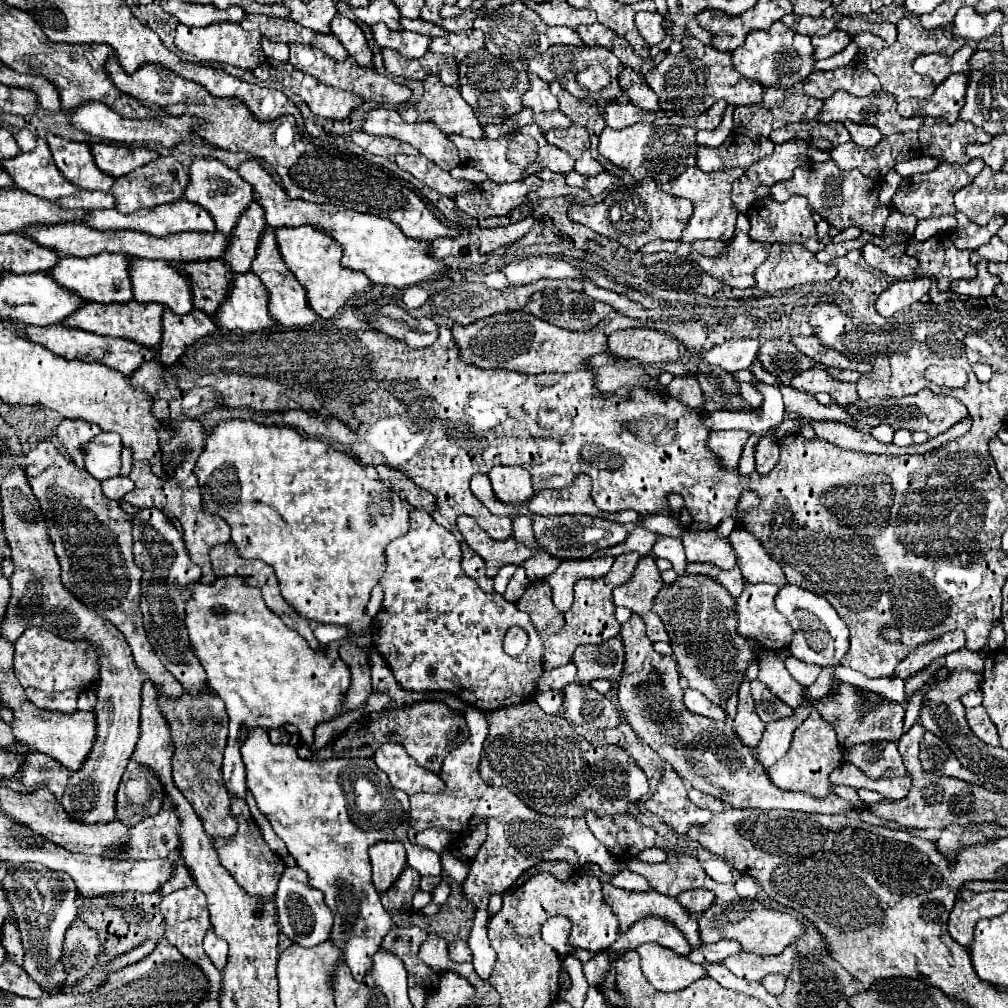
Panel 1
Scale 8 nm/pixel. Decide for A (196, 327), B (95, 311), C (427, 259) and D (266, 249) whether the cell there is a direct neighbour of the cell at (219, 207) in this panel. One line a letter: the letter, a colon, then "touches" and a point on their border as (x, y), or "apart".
A: apart
B: apart
C: touches (249, 183)
D: apart

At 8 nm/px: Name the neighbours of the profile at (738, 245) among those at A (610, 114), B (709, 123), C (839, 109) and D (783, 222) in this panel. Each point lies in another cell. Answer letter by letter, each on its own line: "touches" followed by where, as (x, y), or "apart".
A: apart
B: apart
C: apart
D: touches (749, 234)

